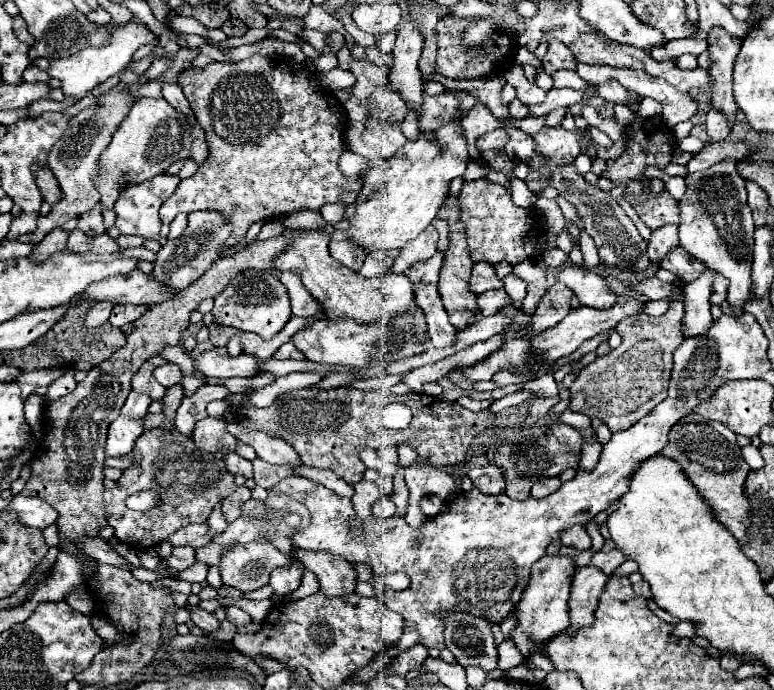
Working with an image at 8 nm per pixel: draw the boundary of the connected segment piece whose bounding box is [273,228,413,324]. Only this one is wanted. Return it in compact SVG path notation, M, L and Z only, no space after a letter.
M283 230L283 236L289 240L285 250L273 260L275 270L297 272L301 276L303 286L309 294L319 300L329 318L351 316L361 324L369 324L375 320L393 320L399 316L407 316L407 308L413 304L411 290L413 284L405 274L385 272L381 276L365 278L359 272L343 268L343 264L335 262L329 254L329 234L325 230Z

